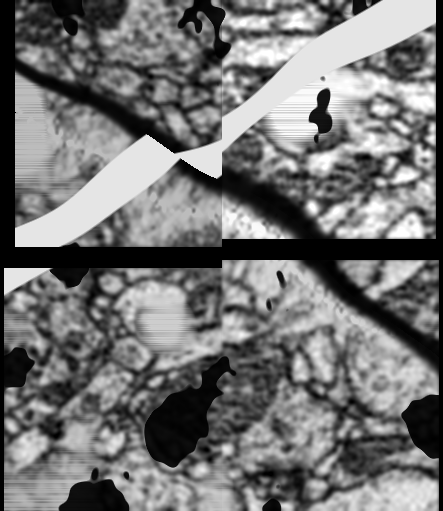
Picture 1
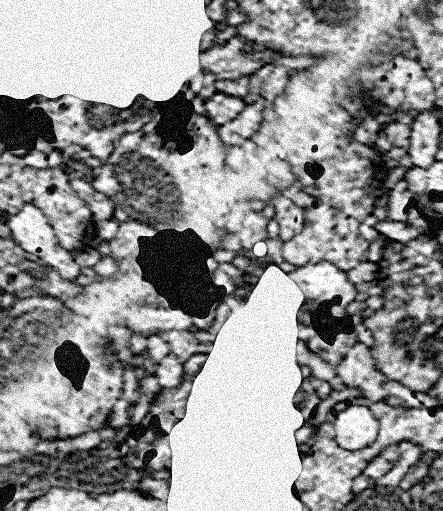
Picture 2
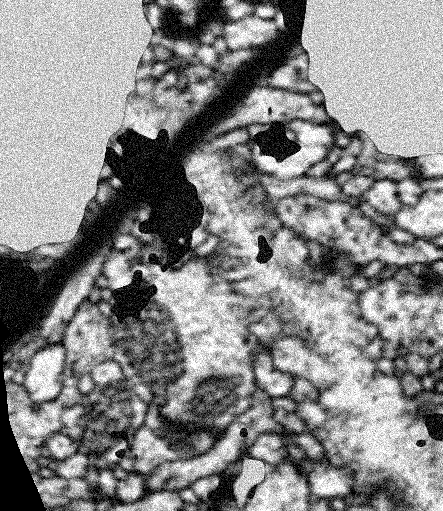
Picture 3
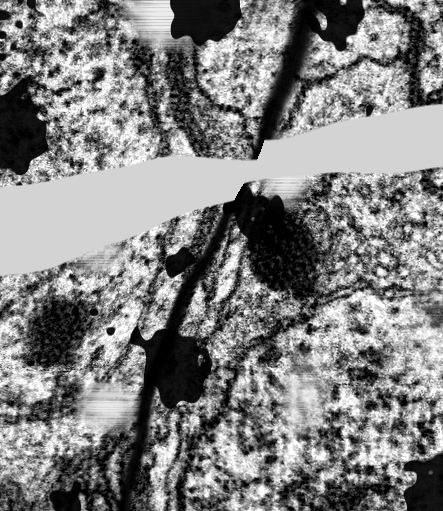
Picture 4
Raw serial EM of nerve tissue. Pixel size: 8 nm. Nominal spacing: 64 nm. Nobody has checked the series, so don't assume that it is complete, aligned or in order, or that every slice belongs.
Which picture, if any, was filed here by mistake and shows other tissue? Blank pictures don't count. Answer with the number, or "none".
4

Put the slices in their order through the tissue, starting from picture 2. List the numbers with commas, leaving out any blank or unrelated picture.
2, 1, 3

